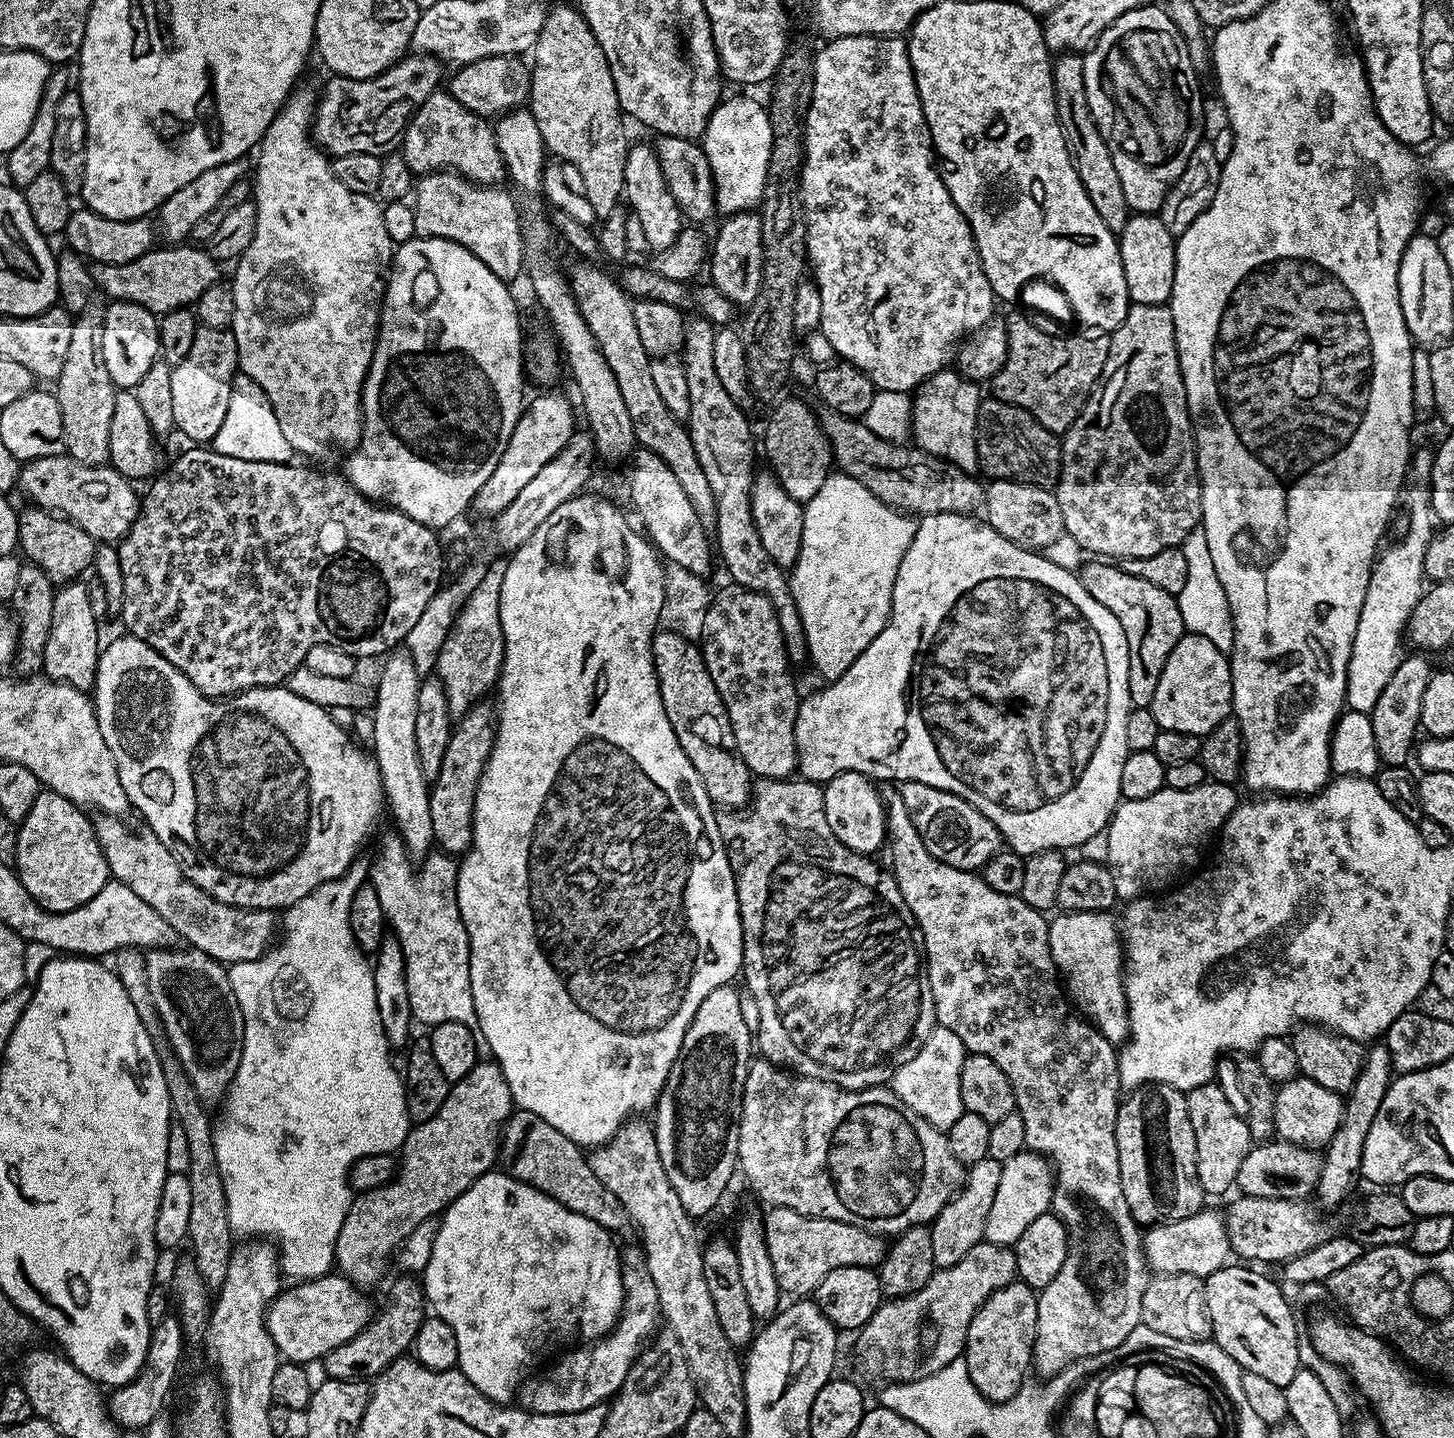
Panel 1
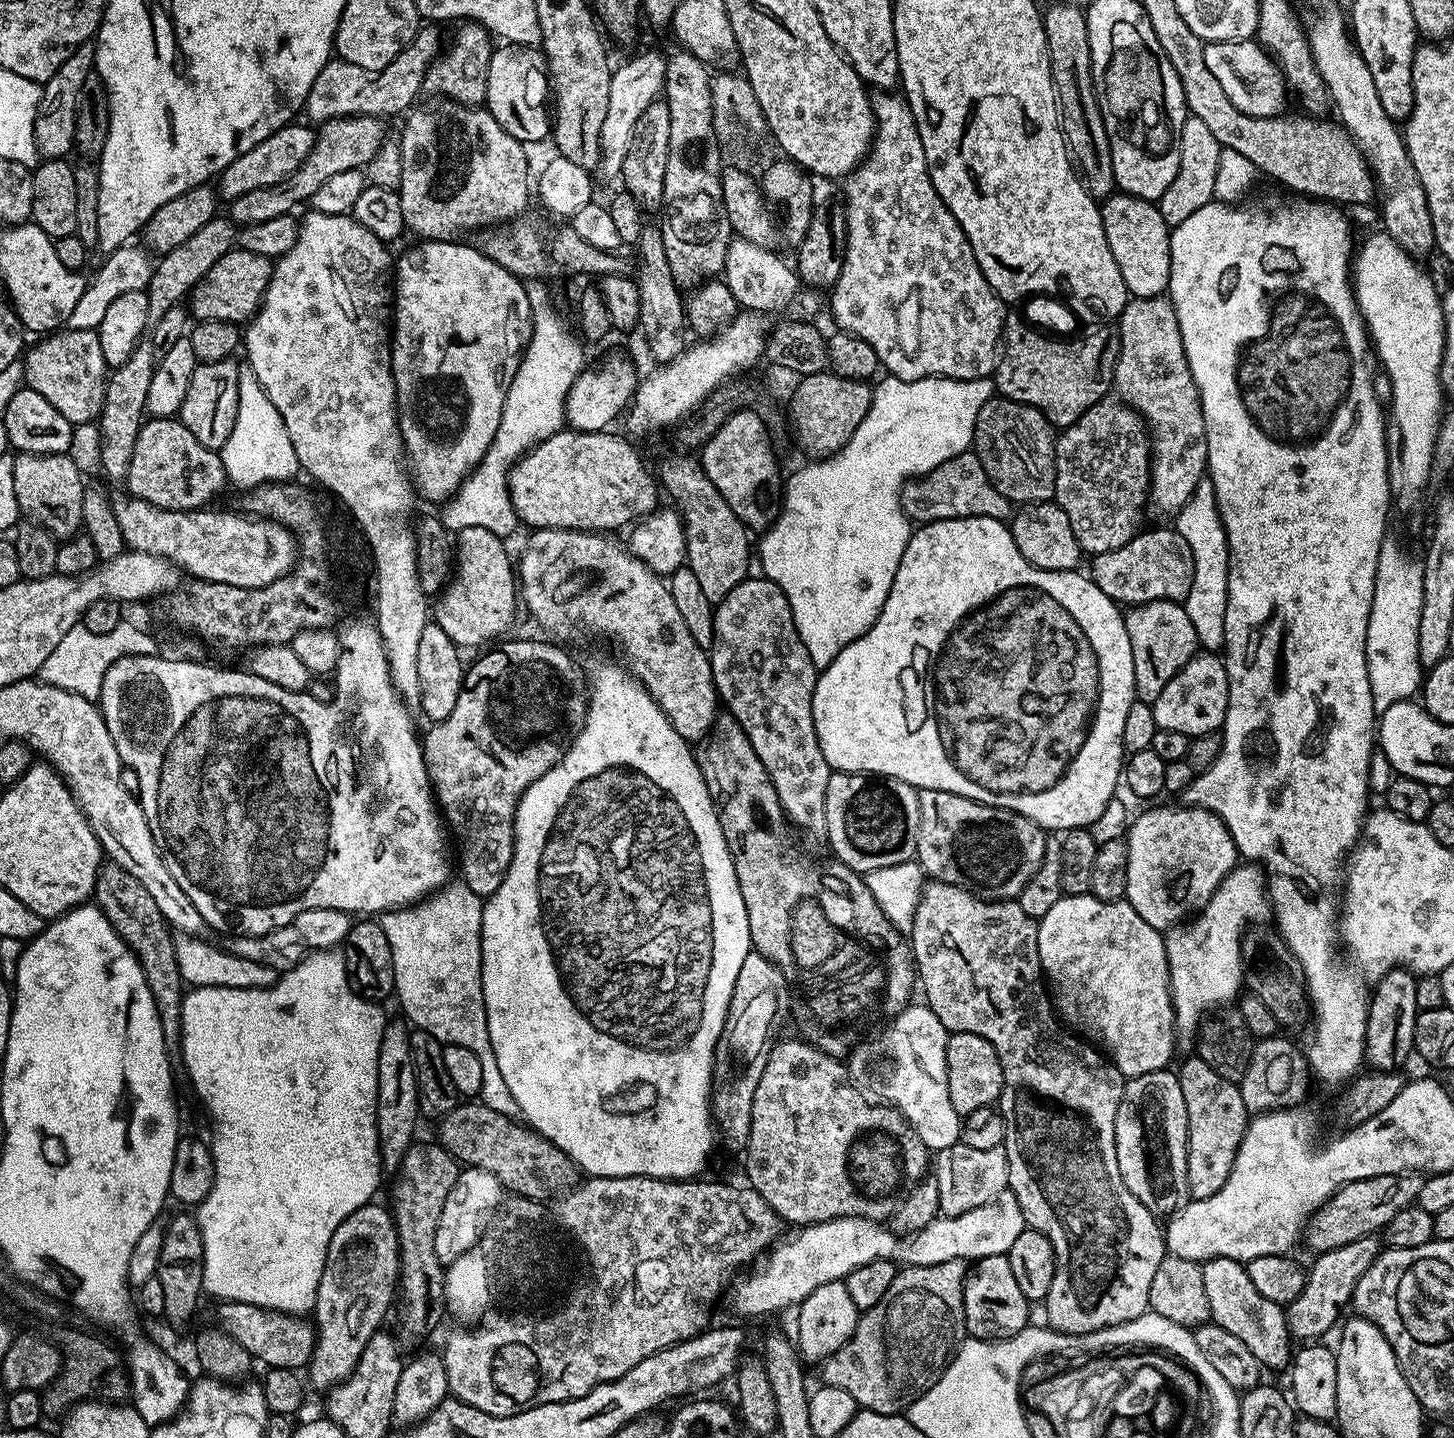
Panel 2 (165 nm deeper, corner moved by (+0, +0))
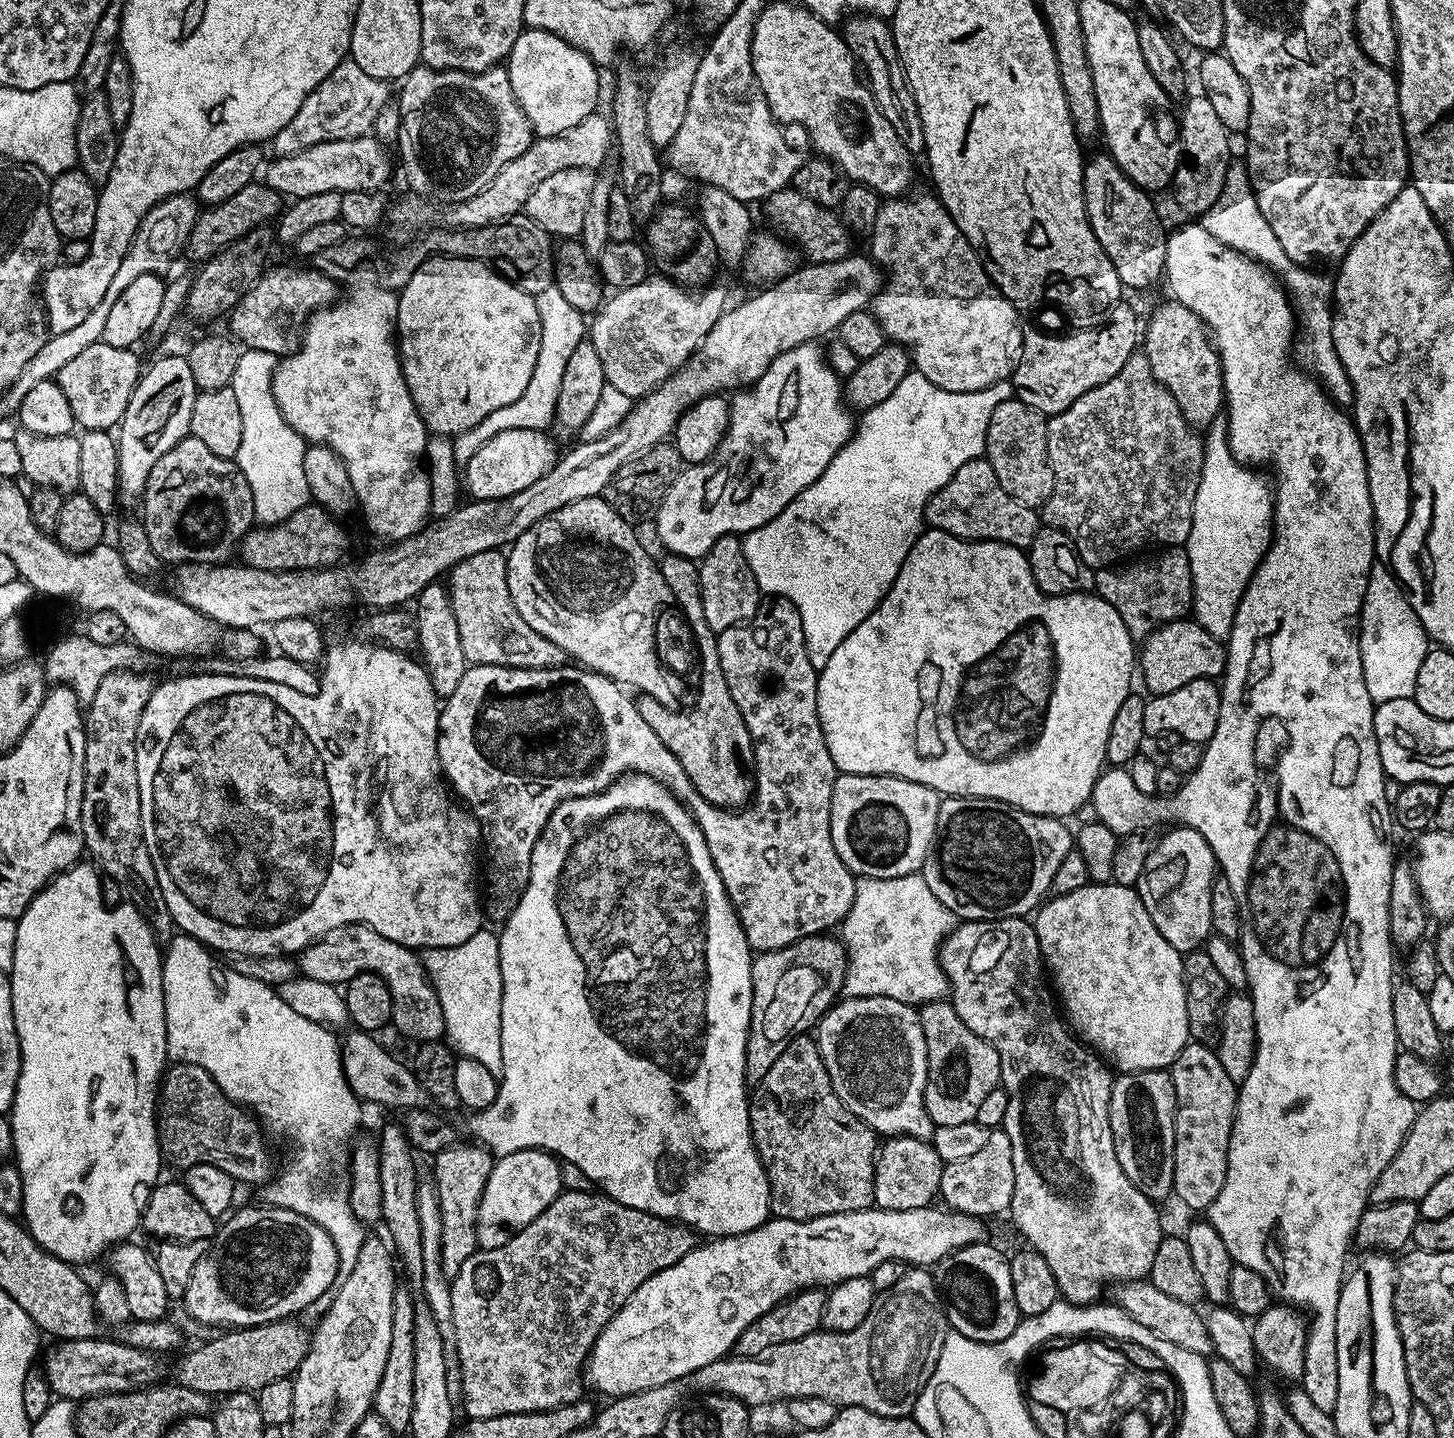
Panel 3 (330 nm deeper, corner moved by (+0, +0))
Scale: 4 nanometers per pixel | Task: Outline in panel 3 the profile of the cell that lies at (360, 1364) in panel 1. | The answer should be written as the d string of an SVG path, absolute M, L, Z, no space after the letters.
M457 1142L449 1148L435 1153L432 1172L436 1175L434 1187L436 1197L440 1199L440 1221L442 1222L442 1238L440 1239L440 1265L444 1275L451 1278L458 1274L462 1262L470 1258L478 1250L476 1242L476 1219L478 1206L482 1198L482 1190L486 1186L486 1178L490 1174L494 1157L487 1148L476 1142Z

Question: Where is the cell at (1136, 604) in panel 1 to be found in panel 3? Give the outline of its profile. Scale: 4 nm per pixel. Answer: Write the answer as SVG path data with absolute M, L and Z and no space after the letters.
M1192 618L1175 620L1155 628L1144 639L1138 652L1138 672L1144 675L1144 684L1152 696L1170 694L1170 690L1178 690L1178 686L1186 686L1186 682L1194 682L1198 678L1223 677L1225 671L1225 645L1206 634L1206 630L1202 630L1202 626Z

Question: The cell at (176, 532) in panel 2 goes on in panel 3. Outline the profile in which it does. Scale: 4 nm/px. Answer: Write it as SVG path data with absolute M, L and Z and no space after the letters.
M303 504L281 524L256 526L244 535L238 556L245 565L268 571L314 571L341 563L340 555L348 548L348 536L341 521L320 504Z

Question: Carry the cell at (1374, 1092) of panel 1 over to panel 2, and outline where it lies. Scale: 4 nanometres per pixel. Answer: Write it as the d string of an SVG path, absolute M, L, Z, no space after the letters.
M1407 968L1390 970L1381 980L1375 981L1368 1002L1366 1034L1364 1035L1364 1059L1369 1069L1378 1072L1395 1072L1403 1069L1408 1055L1414 1052L1414 1026L1418 1006L1417 977Z

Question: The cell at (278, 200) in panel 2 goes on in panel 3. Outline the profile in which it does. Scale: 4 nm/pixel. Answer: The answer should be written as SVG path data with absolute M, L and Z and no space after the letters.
M263 182L246 185L242 190L238 190L238 194L234 194L234 198L226 198L226 202L205 207L197 215L196 225L194 230L190 230L186 245L187 255L192 255L197 262L210 259L220 249L250 234L255 228L271 225L279 217L285 204L285 197Z

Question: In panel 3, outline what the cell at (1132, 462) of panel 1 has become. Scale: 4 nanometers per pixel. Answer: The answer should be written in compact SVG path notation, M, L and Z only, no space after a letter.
M1168 298L1152 312L1148 329L1142 332L1142 351L1150 362L1154 376L1178 402L1186 422L1197 430L1207 429L1225 407L1224 375L1220 369L1220 356L1210 339L1209 329L1182 302Z

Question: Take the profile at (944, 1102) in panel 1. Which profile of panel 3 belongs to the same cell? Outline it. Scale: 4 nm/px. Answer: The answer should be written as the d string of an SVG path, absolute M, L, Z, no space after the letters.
M858 997L856 999L841 999L832 1005L827 1012L821 1015L814 1028L814 1039L820 1048L822 1062L826 1066L826 1074L834 1086L834 1094L862 1122L866 1122L872 1127L873 1132L884 1138L894 1136L913 1136L919 1140L931 1141L934 1125L930 1114L926 1114L924 1105L924 1091L926 1090L926 1074L928 1073L928 1063L926 1062L926 1038L922 1034L922 1022L920 1021L919 1011L913 1005L903 1004L886 997Z

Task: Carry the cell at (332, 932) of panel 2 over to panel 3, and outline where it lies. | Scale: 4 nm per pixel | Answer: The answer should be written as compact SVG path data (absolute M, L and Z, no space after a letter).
M349 924L343 928L337 928L335 932L329 932L322 940L316 940L309 948L304 949L298 956L299 975L306 978L314 978L318 982L343 986L350 978L354 978L363 972L376 972L390 986L390 998L394 1002L391 1027L397 1028L404 1036L409 1036L415 1042L436 1042L444 1036L444 1019L442 1018L442 1006L438 1002L438 994L434 986L428 981L428 975L424 969L423 959L413 949L402 946L390 938L382 938L366 924Z

